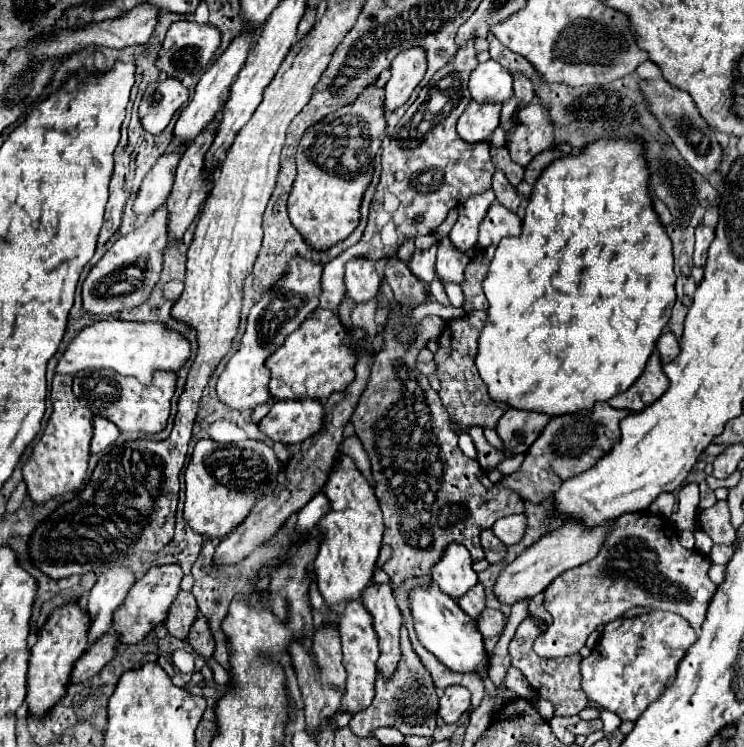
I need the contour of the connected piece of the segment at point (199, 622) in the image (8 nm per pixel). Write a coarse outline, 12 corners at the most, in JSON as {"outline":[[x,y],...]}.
{"outline":[[199,616],[189,630],[189,644],[205,658],[215,652],[209,620]]}

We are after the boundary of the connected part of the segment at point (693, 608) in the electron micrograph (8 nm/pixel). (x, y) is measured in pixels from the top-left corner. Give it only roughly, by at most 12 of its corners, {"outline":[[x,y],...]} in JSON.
{"outline":[[649,510],[545,588],[541,658],[573,656],[635,606],[699,632],[707,556]]}

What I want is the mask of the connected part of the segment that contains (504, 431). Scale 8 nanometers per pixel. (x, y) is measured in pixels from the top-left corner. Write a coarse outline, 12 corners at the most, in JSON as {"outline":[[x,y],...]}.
{"outline":[[509,408],[495,432],[505,452],[529,450],[549,418]]}

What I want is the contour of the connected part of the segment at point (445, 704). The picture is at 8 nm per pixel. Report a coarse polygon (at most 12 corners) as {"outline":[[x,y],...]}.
{"outline":[[451,686],[439,700],[439,714],[455,724],[469,712],[469,690]]}

